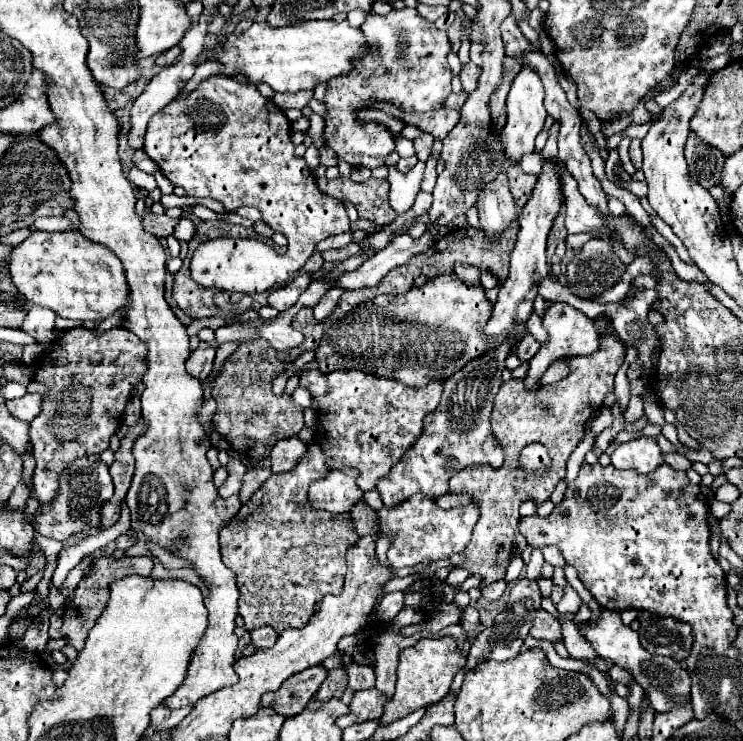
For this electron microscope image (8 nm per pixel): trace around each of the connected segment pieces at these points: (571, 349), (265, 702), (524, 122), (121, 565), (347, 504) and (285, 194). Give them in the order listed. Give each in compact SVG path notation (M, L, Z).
M556 302L548 308L546 316L544 316L544 328L548 330L550 338L548 342L536 352L536 356L528 362L528 372L526 372L526 378L524 378L524 384L528 386L528 390L536 388L538 382L540 382L540 376L544 374L544 370L558 358L562 356L588 356L588 354L594 354L598 350L598 344L600 344L600 334L594 326L594 322L582 314L580 310L572 308L570 304L562 304L562 302Z
M322 666L302 670L300 674L288 678L288 682L280 686L280 690L264 694L260 706L272 706L284 718L300 714L306 708L306 704L312 700L312 696L318 692L324 680L326 680L326 670Z
M520 70L516 76L512 90L508 94L508 108L506 108L506 126L500 132L500 142L504 144L504 152L508 160L520 162L524 154L534 152L534 140L544 128L546 120L546 110L544 110L544 86L538 78L538 74L532 74L532 70Z
M108 556L104 558L98 558L94 562L94 572L88 576L88 578L82 578L76 592L74 592L74 600L68 604L66 608L66 614L64 614L64 626L62 626L62 636L68 638L68 644L72 644L78 652L84 648L84 642L86 642L86 636L88 636L88 630L96 624L96 620L100 618L100 614L104 612L106 604L108 604L108 598L110 598L110 584L118 578L124 578L124 576L132 576L132 574L138 574L138 576L150 576L152 572L152 558L150 556L136 556L136 558L130 558L130 556L122 556L120 562L118 560L110 560Z
M342 468L330 470L326 478L310 484L308 500L316 510L328 510L332 514L350 512L350 508L362 498L362 490L356 486L356 470Z
M220 76L206 78L190 96L172 100L162 108L162 114L156 114L150 120L144 136L144 152L158 164L160 172L174 186L182 186L188 196L214 198L222 202L228 212L234 212L238 206L254 206L262 212L262 220L270 224L272 230L286 234L288 244L292 236L288 254L278 254L266 242L256 238L218 236L202 242L190 260L190 272L192 278L206 288L244 294L248 290L248 294L256 294L266 292L276 284L282 286L294 272L298 272L306 264L320 240L336 236L350 228L344 204L332 196L322 194L304 158L294 156L294 144L290 142L290 122L284 112L272 100L266 100L252 84L248 86Z

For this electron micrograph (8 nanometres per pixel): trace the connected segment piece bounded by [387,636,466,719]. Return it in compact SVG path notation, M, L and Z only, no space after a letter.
M422 638L416 642L416 646L404 648L400 652L400 664L398 664L398 682L396 692L391 700L388 700L397 719L407 716L411 712L422 708L424 704L436 704L440 702L448 692L450 684L454 680L454 674L460 666L466 664L466 658L460 654L458 644L454 638Z

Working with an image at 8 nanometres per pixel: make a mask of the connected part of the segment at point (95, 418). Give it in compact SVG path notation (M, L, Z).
M86 328L66 330L56 340L54 346L56 348L38 363L34 379L50 388L50 394L44 396L42 414L36 416L30 424L30 438L34 446L34 458L36 458L34 492L40 502L50 502L56 496L58 476L64 468L68 468L68 464L74 458L100 454L102 450L108 448L108 440L112 434L116 434L124 408L132 398L132 388L142 380L146 372L144 360L148 354L148 348L136 334L120 328L112 328L100 336Z

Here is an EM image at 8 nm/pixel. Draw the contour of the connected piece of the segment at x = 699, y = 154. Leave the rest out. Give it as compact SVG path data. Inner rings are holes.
M694 132L688 134L684 156L688 162L688 168L692 170L692 176L704 186L706 190L718 184L720 170L724 168L726 156L716 150L714 146L708 146L702 138L698 138Z

